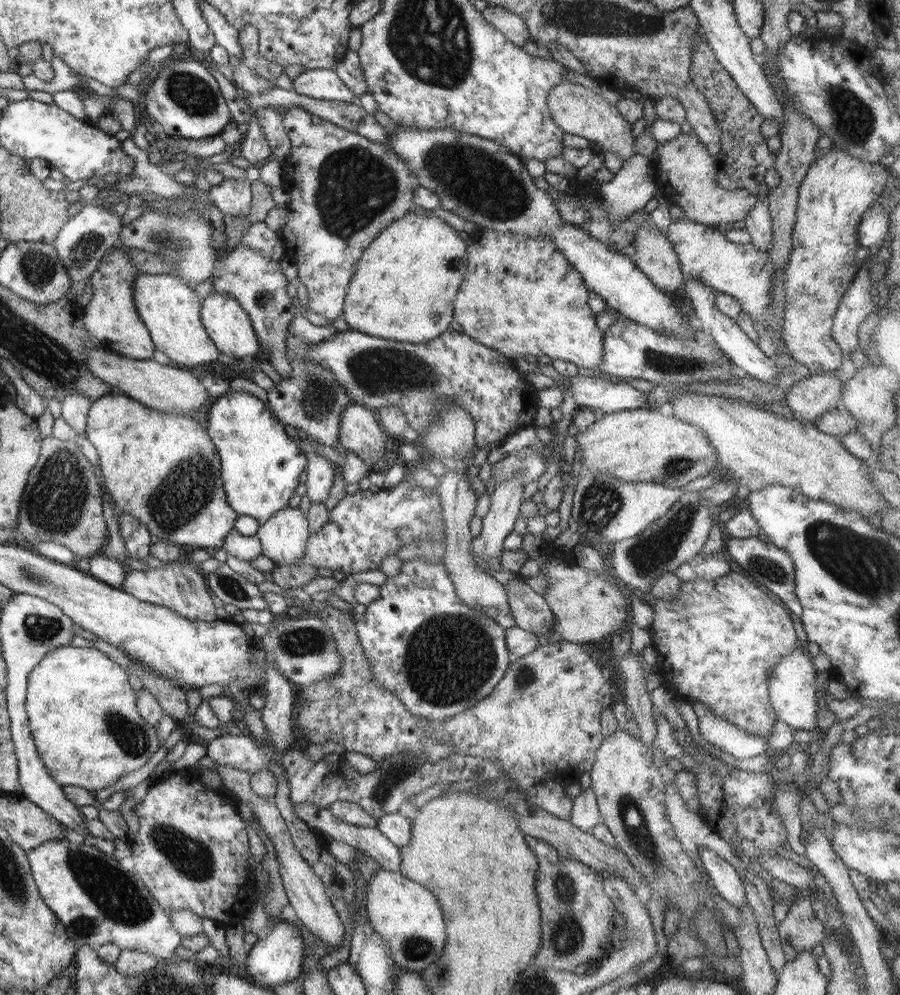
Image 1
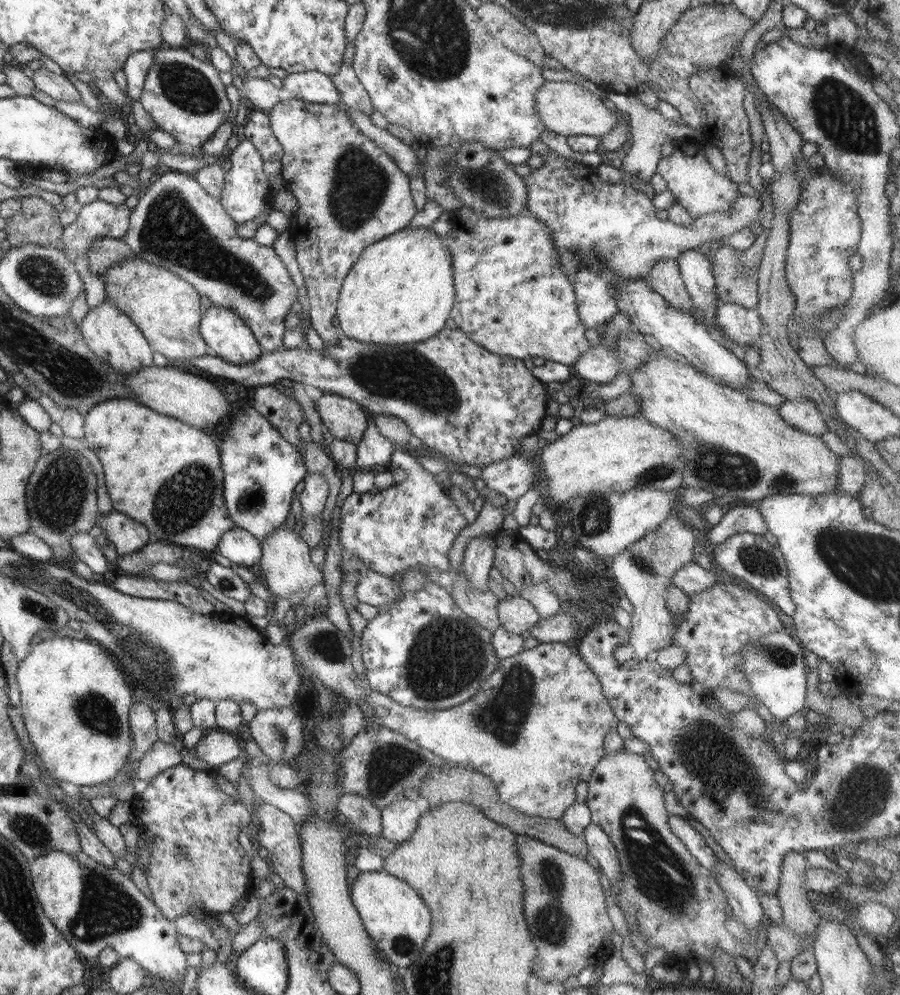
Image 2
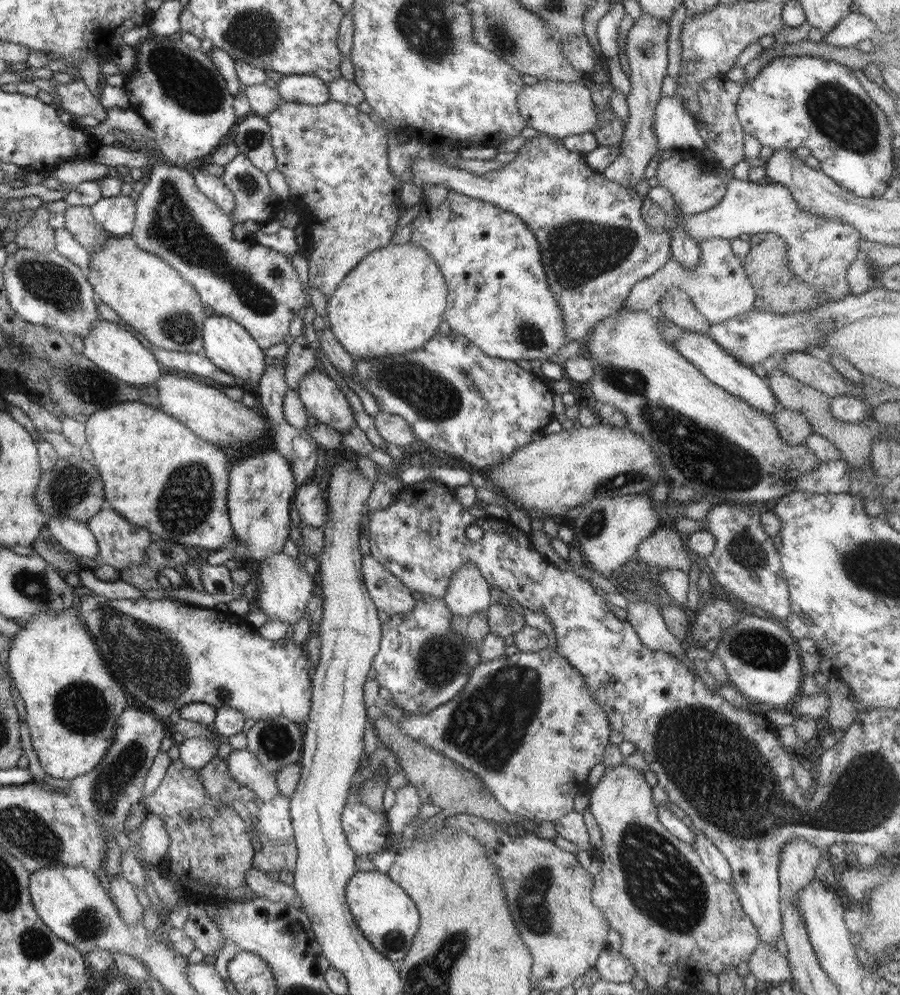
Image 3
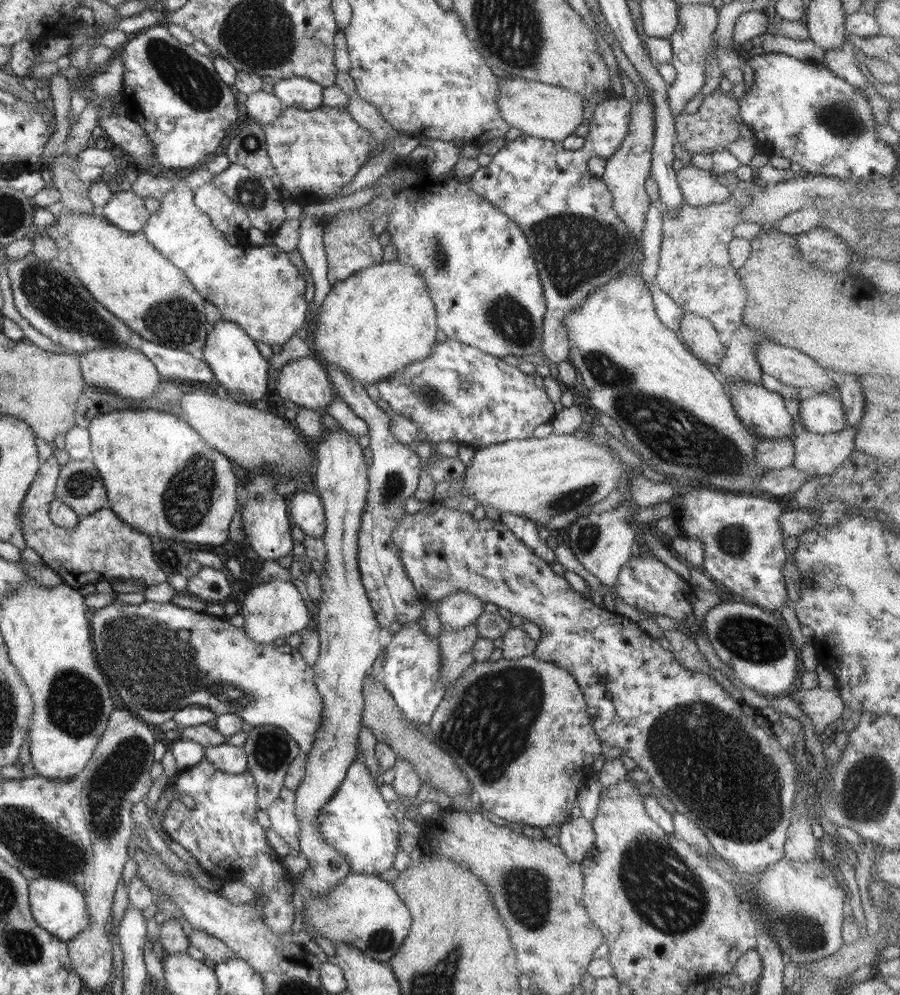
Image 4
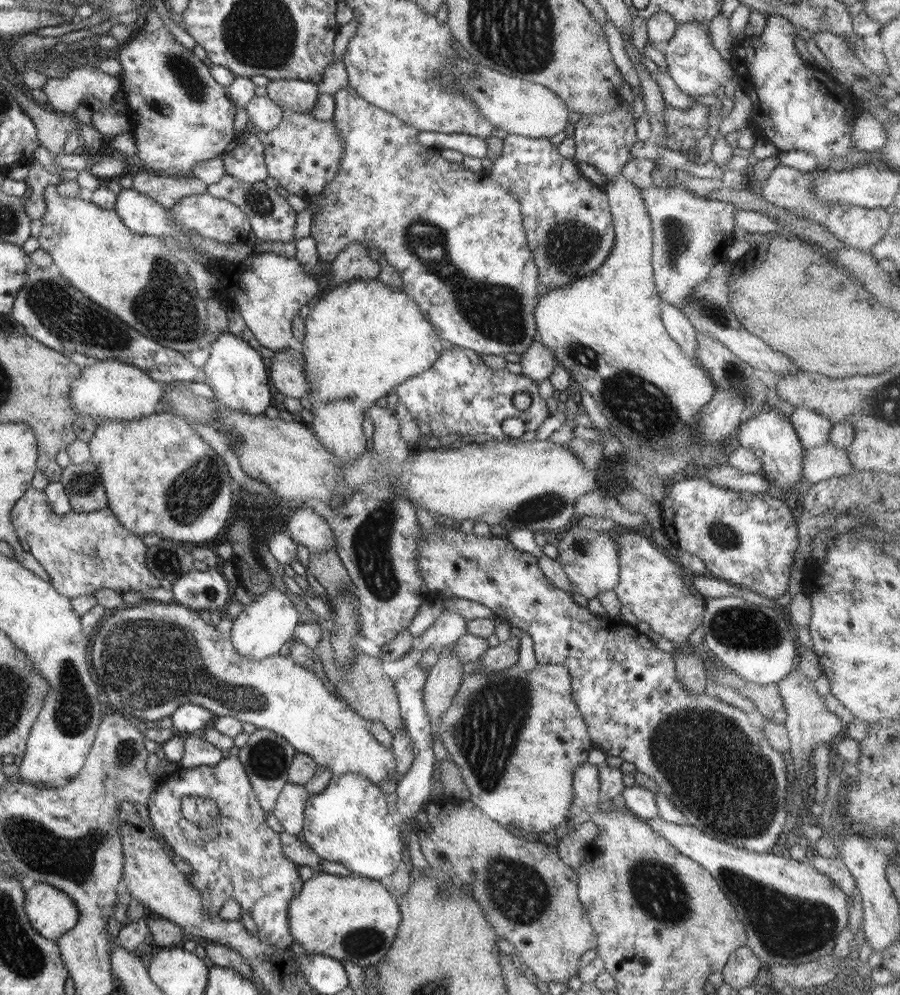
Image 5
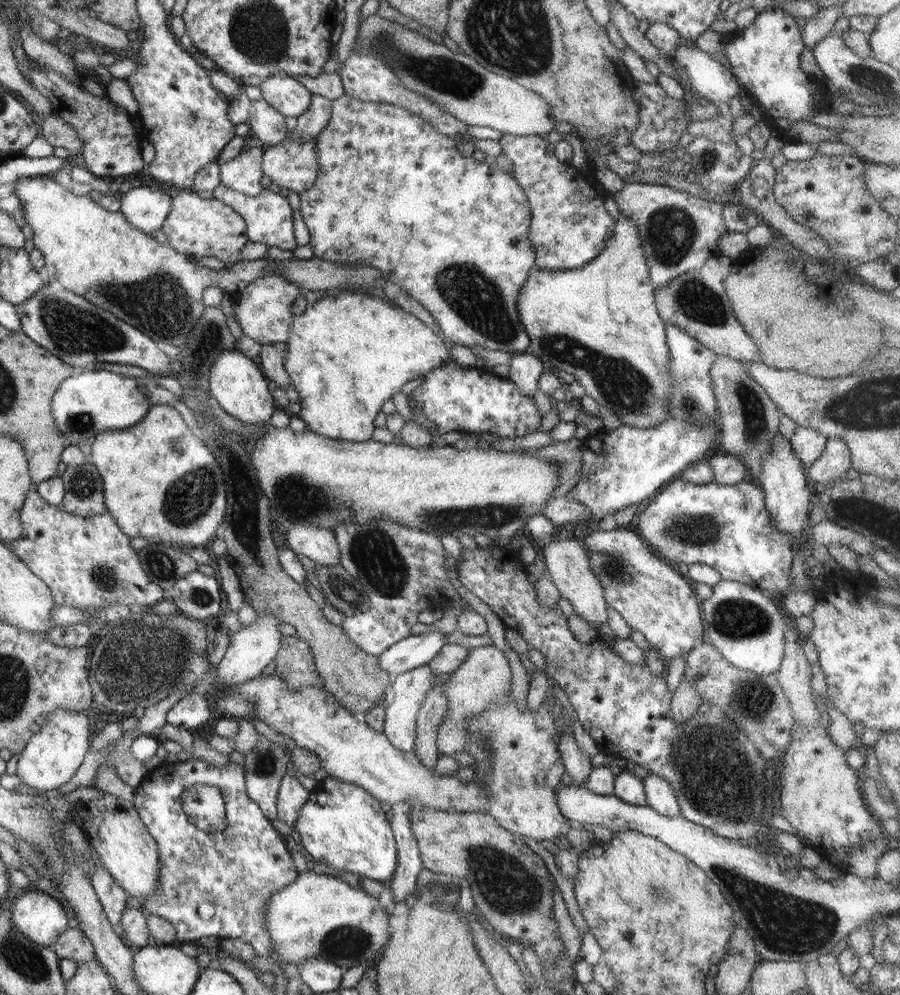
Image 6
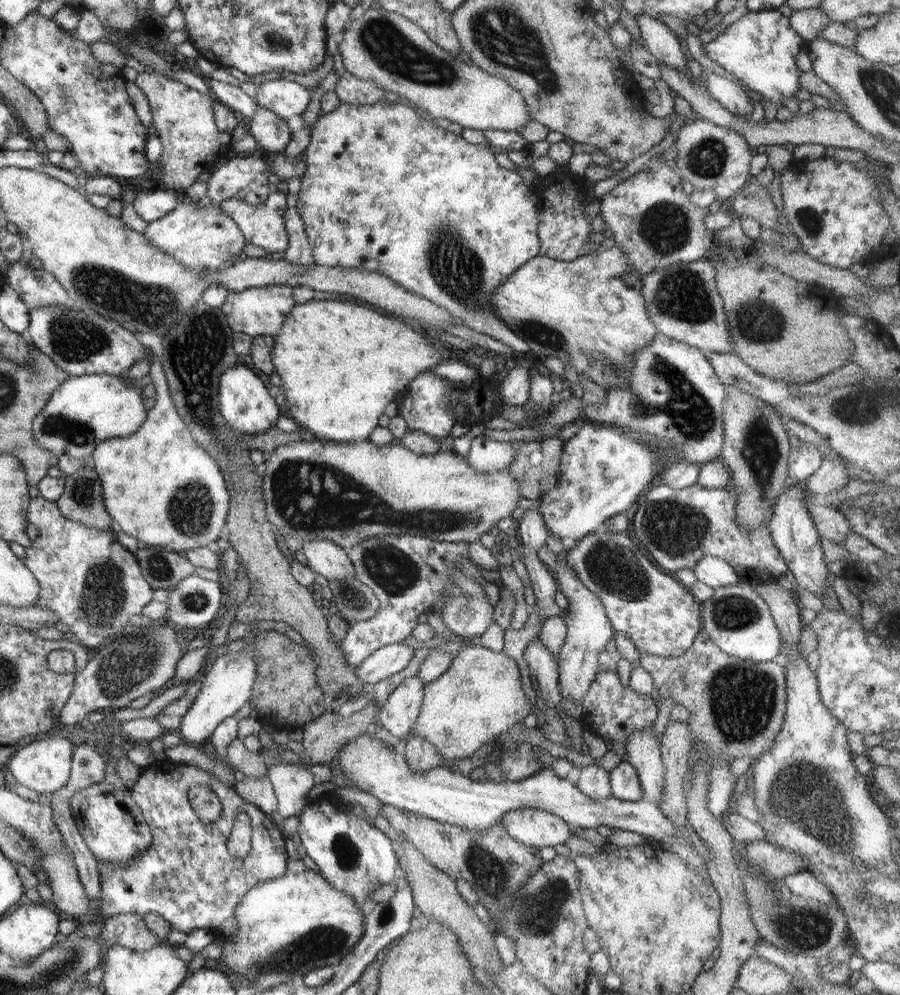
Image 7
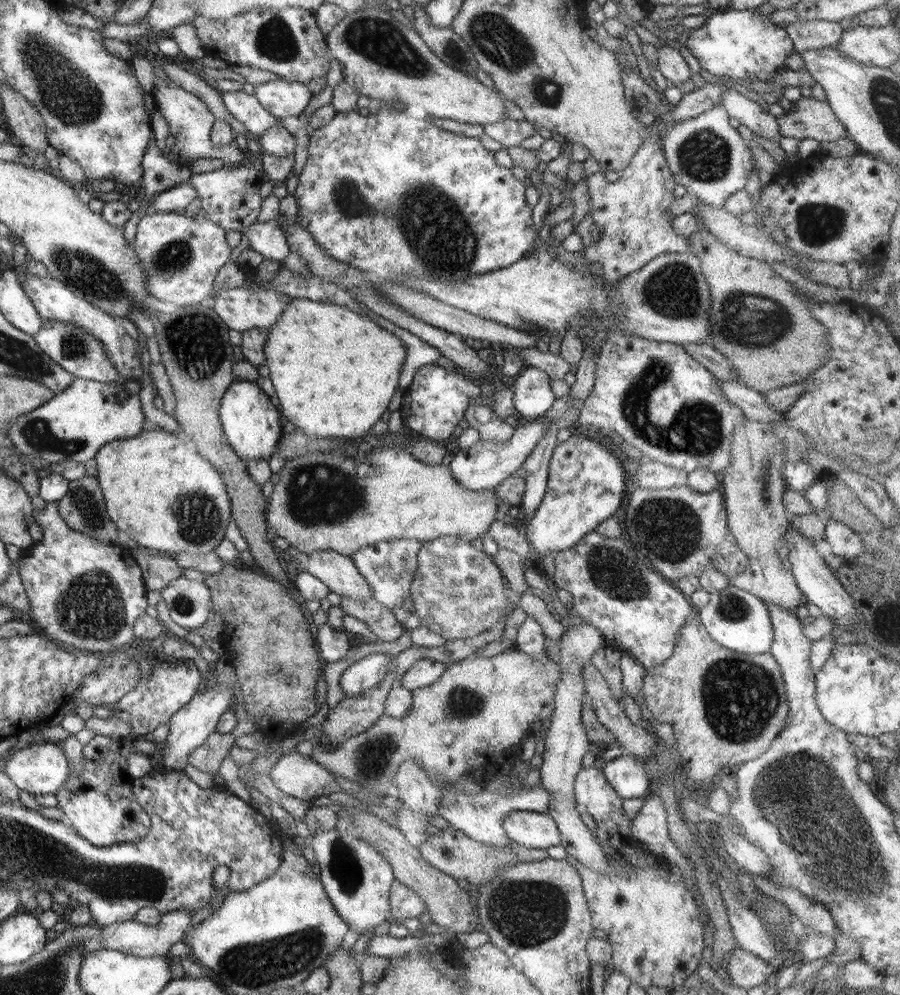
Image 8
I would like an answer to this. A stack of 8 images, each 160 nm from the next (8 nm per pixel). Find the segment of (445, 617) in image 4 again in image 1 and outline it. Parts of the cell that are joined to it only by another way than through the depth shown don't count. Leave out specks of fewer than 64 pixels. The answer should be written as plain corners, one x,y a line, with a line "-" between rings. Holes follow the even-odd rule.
519,474
496,485
490,496
490,511
482,518
482,532
471,543
472,553
480,560
488,563
505,550
504,541
513,532
515,522
521,516
523,490

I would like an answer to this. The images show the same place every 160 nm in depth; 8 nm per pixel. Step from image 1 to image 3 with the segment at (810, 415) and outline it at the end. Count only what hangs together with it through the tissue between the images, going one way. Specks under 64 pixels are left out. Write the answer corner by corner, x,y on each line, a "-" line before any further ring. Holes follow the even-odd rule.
777,404
773,421
781,438
788,444
803,444
813,432
806,417
801,412
788,410

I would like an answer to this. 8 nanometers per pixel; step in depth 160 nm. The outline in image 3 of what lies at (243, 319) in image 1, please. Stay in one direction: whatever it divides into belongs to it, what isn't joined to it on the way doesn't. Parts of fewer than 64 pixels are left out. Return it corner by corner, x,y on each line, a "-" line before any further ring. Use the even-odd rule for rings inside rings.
214,314
204,321
202,327
204,352
214,366
231,374
239,385
258,382
269,363
265,350
257,340
239,323
226,316

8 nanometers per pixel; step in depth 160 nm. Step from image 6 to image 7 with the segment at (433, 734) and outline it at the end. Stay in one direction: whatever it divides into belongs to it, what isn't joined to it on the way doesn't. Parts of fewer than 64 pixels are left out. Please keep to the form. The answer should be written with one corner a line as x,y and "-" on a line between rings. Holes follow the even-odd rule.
413,736
406,744
404,755
412,772
426,772
447,762
437,753
436,747
428,744
423,736

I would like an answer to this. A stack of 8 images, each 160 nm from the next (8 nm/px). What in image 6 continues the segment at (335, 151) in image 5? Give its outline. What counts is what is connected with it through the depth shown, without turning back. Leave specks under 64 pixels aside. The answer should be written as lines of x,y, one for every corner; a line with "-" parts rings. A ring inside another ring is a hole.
288,131
280,144
265,148
262,167
273,184
298,194
308,190
318,174
315,138
292,140

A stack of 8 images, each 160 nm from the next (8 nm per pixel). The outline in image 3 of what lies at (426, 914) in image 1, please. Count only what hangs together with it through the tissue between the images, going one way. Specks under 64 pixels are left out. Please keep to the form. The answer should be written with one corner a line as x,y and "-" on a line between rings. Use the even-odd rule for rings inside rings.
357,871
345,888
346,904
368,942
391,961
399,963
410,950
417,933
420,915
415,902
398,886
387,873

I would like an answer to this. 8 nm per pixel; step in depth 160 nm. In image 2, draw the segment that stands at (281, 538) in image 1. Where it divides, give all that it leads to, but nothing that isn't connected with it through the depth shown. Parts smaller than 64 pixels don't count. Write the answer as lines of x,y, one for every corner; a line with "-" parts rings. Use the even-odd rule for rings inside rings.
286,524
278,527
272,535
262,541
261,550
260,568
264,574
266,586
271,594
274,594
278,599
289,598
300,590
306,590
306,588
311,589
320,585
324,580
321,570
316,568
310,559
311,547
302,539
302,536
294,532
294,528
286,528

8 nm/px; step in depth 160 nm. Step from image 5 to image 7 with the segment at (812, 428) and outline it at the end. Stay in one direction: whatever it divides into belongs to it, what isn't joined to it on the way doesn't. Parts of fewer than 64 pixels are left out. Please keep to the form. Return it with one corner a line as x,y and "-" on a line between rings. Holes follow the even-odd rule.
802,442
797,449
791,449
787,464
790,482
803,485
820,468
823,459
823,454
811,442

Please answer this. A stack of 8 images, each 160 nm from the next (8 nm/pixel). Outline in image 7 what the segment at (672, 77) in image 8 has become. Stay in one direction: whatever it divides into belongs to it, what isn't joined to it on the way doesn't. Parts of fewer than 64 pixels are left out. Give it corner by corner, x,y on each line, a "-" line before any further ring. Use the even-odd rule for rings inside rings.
635,14
635,18
642,32
644,46
654,59
685,73
687,58
682,53
680,38
662,22
650,18
647,14

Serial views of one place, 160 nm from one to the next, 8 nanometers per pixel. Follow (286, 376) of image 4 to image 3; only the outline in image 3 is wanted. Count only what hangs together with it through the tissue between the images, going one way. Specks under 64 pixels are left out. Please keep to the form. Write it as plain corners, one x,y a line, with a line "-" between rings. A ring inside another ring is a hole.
322,368
309,370
299,380
297,392
302,404
319,423
339,433
356,423
346,396

